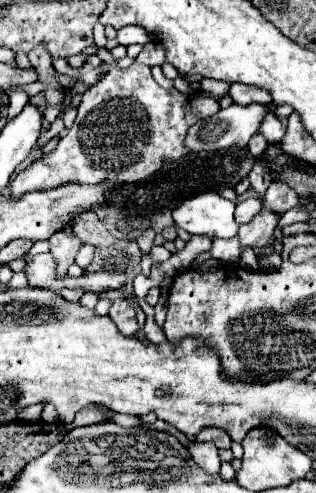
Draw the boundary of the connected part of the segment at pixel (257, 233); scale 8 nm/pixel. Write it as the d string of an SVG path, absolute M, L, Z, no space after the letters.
M265 208L255 216L255 220L243 224L239 228L239 242L241 242L241 250L245 248L263 248L267 246L269 238L273 236L275 228L277 228L279 216L273 216L273 212L265 212Z

